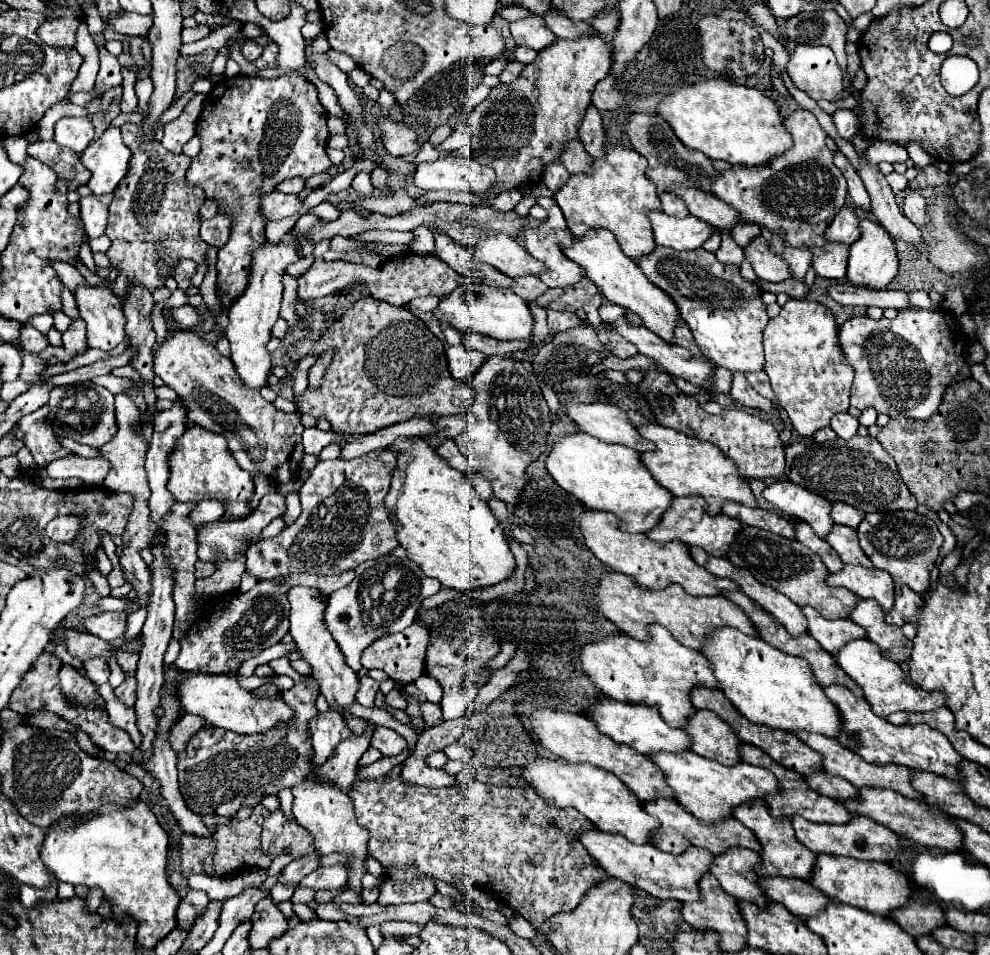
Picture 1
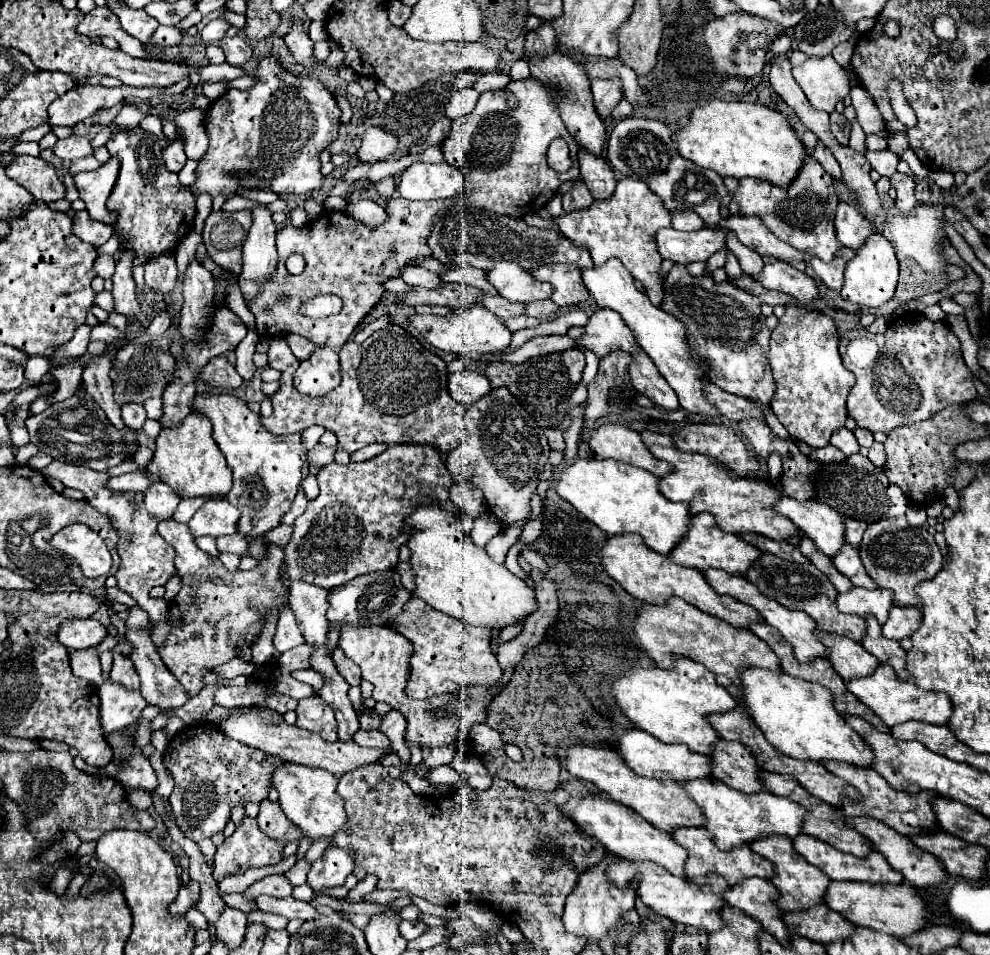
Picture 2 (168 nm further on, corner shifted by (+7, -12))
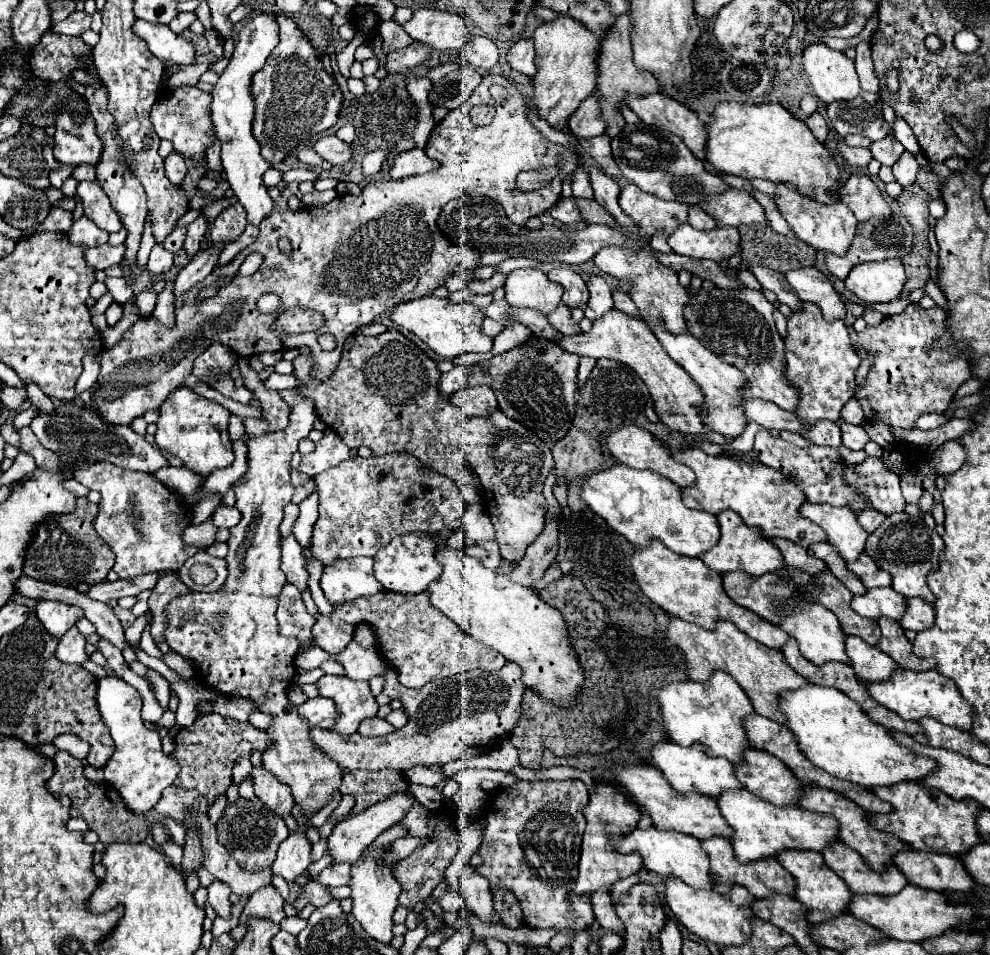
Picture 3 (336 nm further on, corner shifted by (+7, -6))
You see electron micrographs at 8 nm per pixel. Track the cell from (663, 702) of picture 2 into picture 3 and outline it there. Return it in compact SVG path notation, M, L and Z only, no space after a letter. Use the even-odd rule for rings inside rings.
M716 671L708 683L672 683L668 685L668 689L660 689L658 699L670 741L682 747L700 743L704 747L704 753L708 753L710 757L726 757L734 765L744 763L744 751L752 747L746 737L744 719L748 715L754 715L754 707L740 685L728 673Z

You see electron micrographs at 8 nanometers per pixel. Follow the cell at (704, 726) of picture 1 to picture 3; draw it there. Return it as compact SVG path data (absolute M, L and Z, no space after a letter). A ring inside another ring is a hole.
M750 749L744 757L744 763L736 765L736 777L744 789L772 805L798 805L802 783L780 759L760 749Z

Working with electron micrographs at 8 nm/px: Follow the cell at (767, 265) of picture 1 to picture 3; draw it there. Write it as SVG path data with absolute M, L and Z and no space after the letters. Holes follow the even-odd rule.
M804 267L804 269L796 269L796 271L788 271L786 281L790 283L794 293L802 301L818 305L826 321L844 319L846 307L844 307L842 299L838 297L830 279L822 271L818 271L816 267Z

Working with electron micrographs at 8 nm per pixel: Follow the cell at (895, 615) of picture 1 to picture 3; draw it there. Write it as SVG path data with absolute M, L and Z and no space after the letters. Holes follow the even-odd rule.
M916 597L916 599L908 599L908 609L906 609L906 615L902 617L900 625L904 629L924 631L924 629L930 629L934 625L934 619L936 619L934 605Z

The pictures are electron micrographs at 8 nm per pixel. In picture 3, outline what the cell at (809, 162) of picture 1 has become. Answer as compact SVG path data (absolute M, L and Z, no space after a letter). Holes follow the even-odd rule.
M778 183L778 193L776 193L774 201L776 201L782 217L788 221L792 231L798 235L798 239L806 241L808 245L812 245L818 251L846 255L846 251L854 239L854 229L856 229L858 221L844 203L838 201L832 205L824 205L824 203L818 203L818 201L798 193L796 187L780 185L780 183Z

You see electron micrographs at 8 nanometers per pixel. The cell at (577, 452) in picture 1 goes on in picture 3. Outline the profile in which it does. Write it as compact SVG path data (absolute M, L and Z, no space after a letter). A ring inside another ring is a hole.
M616 463L610 469L596 471L594 475L586 477L580 495L596 515L600 515L616 533L624 535L636 547L648 547L652 539L660 539L678 555L700 557L720 539L716 515L688 509L682 503L680 487L652 471L638 471Z

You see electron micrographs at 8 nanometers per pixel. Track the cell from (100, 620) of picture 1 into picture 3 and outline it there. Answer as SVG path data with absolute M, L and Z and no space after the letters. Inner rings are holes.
M48 599L36 601L36 615L40 623L46 627L46 631L54 637L62 637L68 631L68 627L74 627L74 621L82 617L80 607Z

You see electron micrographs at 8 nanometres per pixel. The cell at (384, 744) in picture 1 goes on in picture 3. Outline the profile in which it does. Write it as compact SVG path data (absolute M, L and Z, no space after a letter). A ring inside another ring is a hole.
M380 717L364 719L358 727L358 733L366 735L366 737L380 737L380 735L388 735L392 731L394 731L394 727L386 719L380 719Z

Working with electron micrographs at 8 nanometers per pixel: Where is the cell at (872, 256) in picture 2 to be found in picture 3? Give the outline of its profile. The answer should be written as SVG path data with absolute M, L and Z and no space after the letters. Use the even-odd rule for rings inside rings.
M900 259L860 263L846 277L846 287L866 303L896 301L904 289L906 273Z

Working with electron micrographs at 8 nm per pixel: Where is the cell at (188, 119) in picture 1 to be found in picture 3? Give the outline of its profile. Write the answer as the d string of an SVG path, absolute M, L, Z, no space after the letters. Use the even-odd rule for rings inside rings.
M170 153L164 163L166 163L166 177L170 179L172 185L180 187L184 177L186 177L186 169L188 169L184 157L180 157L178 153Z

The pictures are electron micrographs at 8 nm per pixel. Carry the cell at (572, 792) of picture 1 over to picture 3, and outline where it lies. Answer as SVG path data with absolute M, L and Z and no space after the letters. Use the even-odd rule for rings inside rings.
M650 827L646 831L634 829L632 833L624 835L620 839L620 849L622 853L638 853L642 857L642 863L648 871L654 871L662 877L678 877L686 881L686 885L694 889L712 889L712 879L710 879L710 861L708 853L700 849L700 841L690 835L680 835L672 831L658 831L656 827Z

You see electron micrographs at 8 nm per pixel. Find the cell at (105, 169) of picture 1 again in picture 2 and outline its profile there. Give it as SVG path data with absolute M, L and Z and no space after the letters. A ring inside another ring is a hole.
M110 157L102 167L94 171L80 171L74 175L76 189L80 199L86 203L86 209L92 219L112 225L112 215L106 211L106 199L112 193L112 187L118 179L120 163L116 157Z

